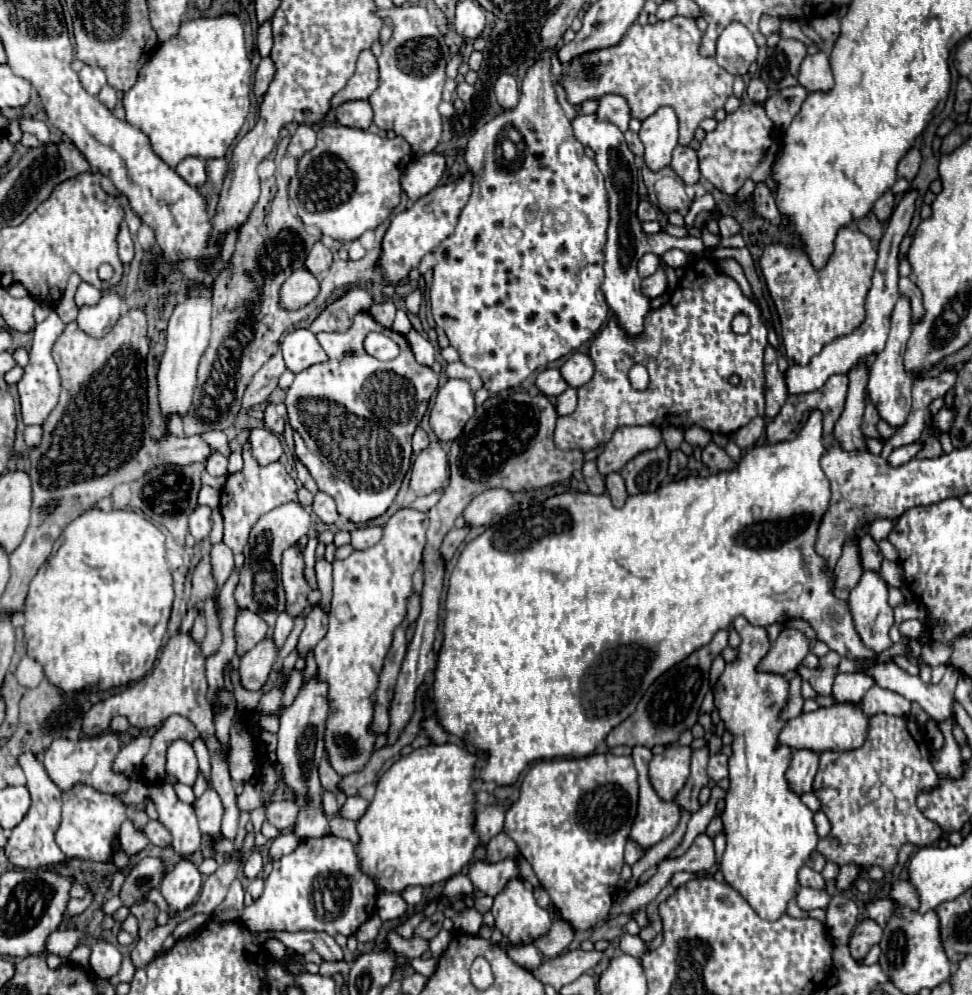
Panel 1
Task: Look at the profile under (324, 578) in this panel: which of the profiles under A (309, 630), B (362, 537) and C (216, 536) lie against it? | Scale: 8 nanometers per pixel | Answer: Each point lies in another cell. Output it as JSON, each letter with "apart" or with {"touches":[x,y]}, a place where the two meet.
{"A":{"touches":[323,609]},"B":"apart","C":"apart"}

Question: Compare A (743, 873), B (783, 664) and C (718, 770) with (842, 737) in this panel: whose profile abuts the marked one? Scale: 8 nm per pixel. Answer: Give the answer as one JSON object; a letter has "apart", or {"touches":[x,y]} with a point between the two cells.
{"A":{"touches":[778,739]},"B":"apart","C":"apart"}

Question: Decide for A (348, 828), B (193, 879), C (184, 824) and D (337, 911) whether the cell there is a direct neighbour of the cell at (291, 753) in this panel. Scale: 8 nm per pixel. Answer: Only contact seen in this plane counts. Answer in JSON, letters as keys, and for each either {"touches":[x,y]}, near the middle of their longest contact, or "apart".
{"A":{"touches":[329,825]},"B":"apart","C":"apart","D":{"touches":[315,836]}}

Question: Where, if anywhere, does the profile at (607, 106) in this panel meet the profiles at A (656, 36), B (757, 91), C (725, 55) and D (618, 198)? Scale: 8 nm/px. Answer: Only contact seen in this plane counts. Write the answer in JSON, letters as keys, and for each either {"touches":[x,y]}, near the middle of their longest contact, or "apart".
{"A":{"touches":[619,95]},"B":"apart","C":"apart","D":{"touches":[610,122]}}

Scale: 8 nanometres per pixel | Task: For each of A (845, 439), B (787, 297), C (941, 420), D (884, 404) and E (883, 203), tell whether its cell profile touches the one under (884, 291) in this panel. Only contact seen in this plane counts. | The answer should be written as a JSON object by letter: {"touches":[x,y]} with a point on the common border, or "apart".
{"A":{"touches":[855,367]},"B":{"touches":[854,329]},"C":"apart","D":{"touches":[890,326]},"E":{"touches":[892,212]}}

